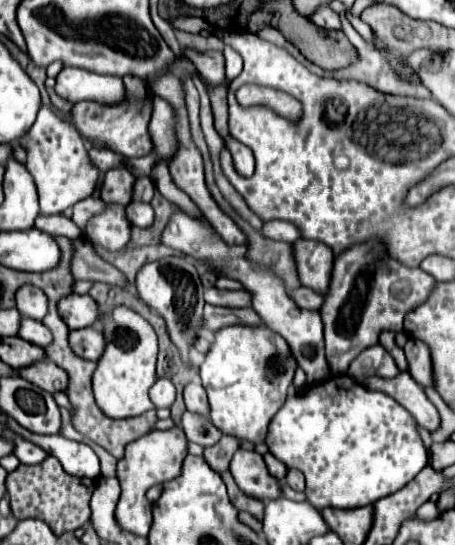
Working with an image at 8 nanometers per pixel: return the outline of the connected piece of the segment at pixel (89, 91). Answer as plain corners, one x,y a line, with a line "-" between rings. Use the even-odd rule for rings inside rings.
63,67
63,71
57,75
55,91
73,103
91,99
113,105
125,99
125,87
121,77
99,75
75,67

